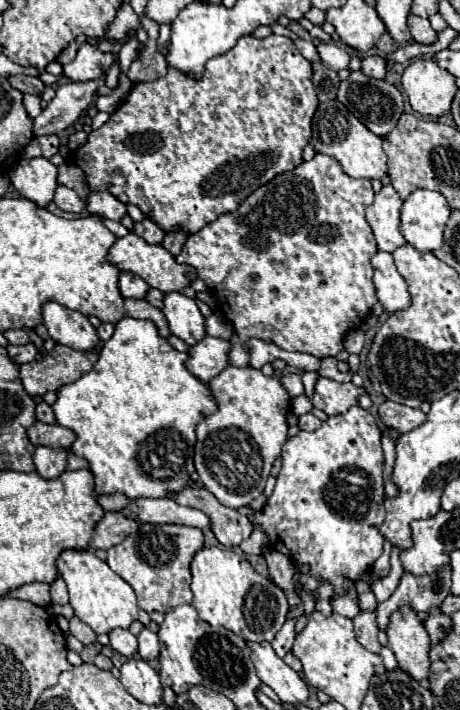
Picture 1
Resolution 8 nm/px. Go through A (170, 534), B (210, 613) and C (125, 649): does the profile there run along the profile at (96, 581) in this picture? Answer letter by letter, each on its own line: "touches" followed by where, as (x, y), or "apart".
A: touches (125, 581)
B: apart
C: touches (118, 627)

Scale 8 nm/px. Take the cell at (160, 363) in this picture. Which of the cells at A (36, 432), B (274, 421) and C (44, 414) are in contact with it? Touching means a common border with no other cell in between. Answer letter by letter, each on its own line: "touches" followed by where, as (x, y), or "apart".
A: touches (69, 429)
B: touches (212, 398)
C: touches (53, 414)

